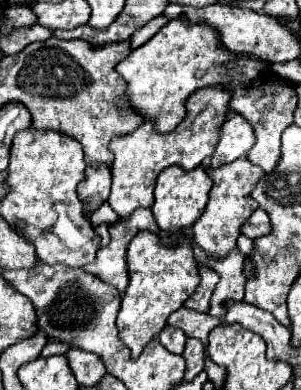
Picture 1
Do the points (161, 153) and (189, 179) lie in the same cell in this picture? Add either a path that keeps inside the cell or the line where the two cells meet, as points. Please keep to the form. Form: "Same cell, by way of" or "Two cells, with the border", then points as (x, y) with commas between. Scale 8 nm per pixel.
Two cells, with the border (151, 207), (154, 203), (156, 180), (164, 168), (177, 164), (182, 166), (184, 170), (193, 170), (196, 166), (206, 164)

